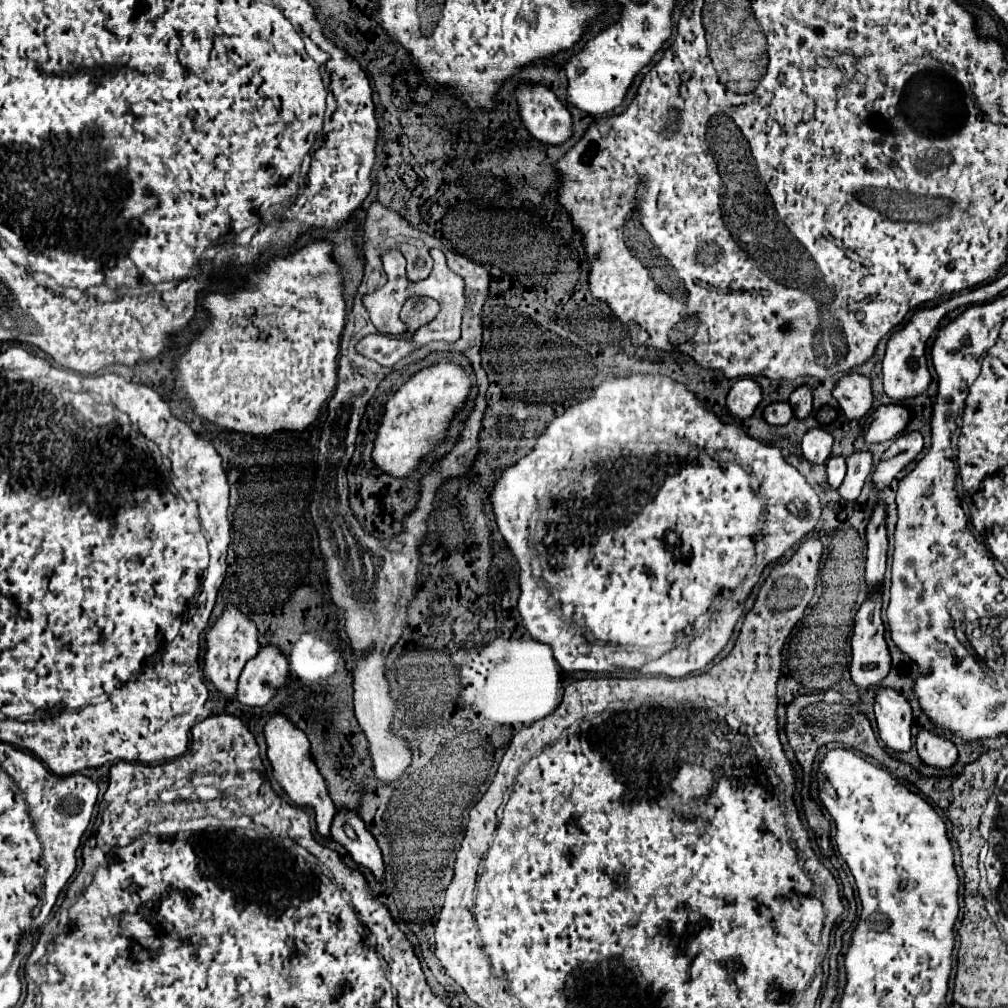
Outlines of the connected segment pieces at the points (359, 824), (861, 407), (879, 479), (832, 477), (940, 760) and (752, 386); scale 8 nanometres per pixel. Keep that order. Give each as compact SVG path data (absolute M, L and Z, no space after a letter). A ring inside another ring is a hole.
M339 810L335 814L331 834L333 834L333 840L339 842L349 852L349 856L353 858L355 864L373 872L375 882L379 882L379 884L385 882L385 876L383 876L385 864L383 864L381 850L379 850L375 838L371 836L371 832L367 830L365 822L355 812ZM345 824L349 824L353 828L353 836L349 836L345 832Z
M845 374L833 388L833 396L849 420L859 420L871 410L871 380L861 374Z
M905 432L893 440L893 444L883 452L881 462L873 472L875 490L883 490L891 484L891 480L901 472L915 456L923 450L923 436L919 432Z
M831 456L827 462L827 480L833 488L839 488L845 478L845 458L843 456Z
M921 728L917 732L915 746L917 746L917 752L919 752L921 760L925 764L929 764L929 766L949 768L957 760L957 748L955 748L955 744L951 740L947 740L943 734L937 734L933 730Z
M753 378L737 380L727 396L727 410L735 418L749 418L757 404L761 402L761 386Z

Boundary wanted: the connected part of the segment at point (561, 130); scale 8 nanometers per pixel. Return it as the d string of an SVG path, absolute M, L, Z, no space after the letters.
M521 84L517 88L517 100L519 100L519 112L521 118L527 126L527 130L541 140L543 144L551 144L551 146L559 146L565 140L569 140L573 136L573 118L569 114L569 110L555 98L555 94L545 88L545 86L533 86L533 84Z

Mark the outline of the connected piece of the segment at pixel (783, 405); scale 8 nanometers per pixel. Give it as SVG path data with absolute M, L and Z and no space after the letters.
M773 402L763 410L763 418L773 426L783 426L793 418L793 410L789 402Z

